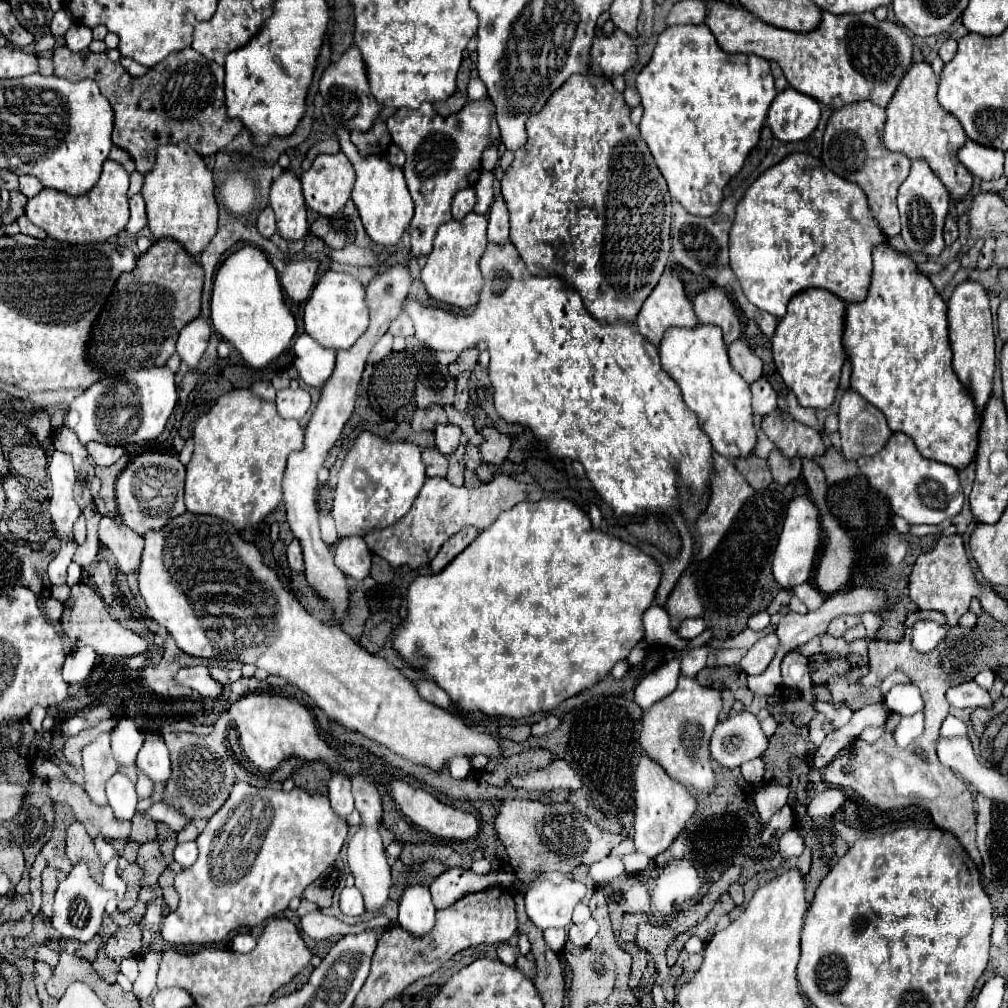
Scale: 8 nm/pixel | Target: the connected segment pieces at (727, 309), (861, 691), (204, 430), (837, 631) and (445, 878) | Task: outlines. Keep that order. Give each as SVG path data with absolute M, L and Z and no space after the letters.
M708 289L702 291L694 299L694 311L700 319L700 323L712 323L720 325L724 331L724 343L730 345L734 339L740 337L740 319L736 315L734 305L726 297L722 289Z
M852 667L844 675L836 675L828 679L828 689L832 693L832 703L842 703L852 711L862 709L868 703L880 701L878 689L864 689L860 679L866 675L866 667Z
M234 389L214 403L194 427L194 455L186 465L186 509L200 515L214 515L230 521L236 529L256 527L282 501L282 475L290 451L302 449L302 427L294 419L282 419L276 403L262 401L248 389Z
M840 615L840 617L836 617L836 619L828 625L828 631L830 631L834 637L840 637L840 635L844 635L844 631L846 631L848 627L854 627L858 621L860 621L860 619L854 617L854 615Z
M448 869L430 885L430 891L432 891L432 901L434 901L436 909L446 909L454 901L462 899L464 895L474 893L474 891L482 891L482 889L496 885L496 883L526 887L526 883L522 879L518 879L514 873L476 875L476 873L464 871L464 869Z

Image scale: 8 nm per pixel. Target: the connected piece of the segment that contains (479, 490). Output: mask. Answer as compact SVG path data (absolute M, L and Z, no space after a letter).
M496 475L492 481L482 483L480 487L456 487L444 477L432 477L424 481L412 509L390 529L374 531L364 537L368 549L384 557L392 567L410 565L412 569L426 565L438 553L440 545L448 541L450 535L458 533L464 527L476 527L478 531L486 529L494 519L514 507L520 501L540 501L544 491L538 483L522 483L510 475Z

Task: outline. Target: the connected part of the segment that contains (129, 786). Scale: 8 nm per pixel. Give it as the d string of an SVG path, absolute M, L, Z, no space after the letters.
M114 773L106 783L108 805L118 819L132 819L136 813L136 791L134 783L124 773Z

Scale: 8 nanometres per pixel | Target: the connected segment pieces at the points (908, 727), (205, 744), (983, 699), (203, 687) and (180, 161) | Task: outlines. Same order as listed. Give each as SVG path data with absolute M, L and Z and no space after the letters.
M918 711L916 715L910 715L910 717L902 717L902 721L898 723L898 729L894 729L894 737L896 737L898 745L906 745L906 741L912 739L912 735L916 737L920 733L920 727L916 727L916 723L924 723L922 711Z
M214 729L206 737L186 731L174 731L164 735L164 741L168 745L172 759L172 773L164 783L162 803L174 807L190 821L210 819L224 805L224 801L230 797L232 787L238 783L236 773L232 769L230 749L226 743L226 729L224 731Z
M976 681L950 687L946 697L948 697L948 703L956 709L976 709L976 707L990 709L994 705L992 695L986 689L978 687Z
M202 665L178 669L178 673L174 675L174 681L176 681L176 685L200 691L202 697L212 697L214 699L214 697L218 697L222 693L222 685L218 685L210 677L208 667L202 667Z
M164 145L156 153L156 165L150 175L144 175L142 195L148 211L148 227L154 239L170 237L178 241L192 259L198 259L216 235L218 225L212 173L206 169L202 157L188 145Z

